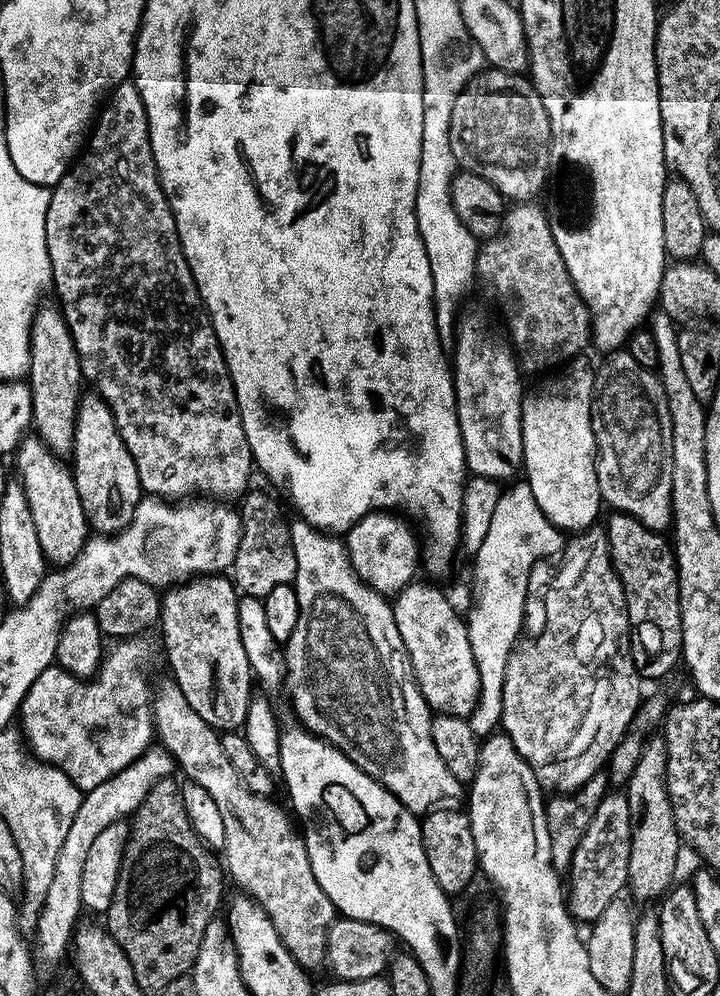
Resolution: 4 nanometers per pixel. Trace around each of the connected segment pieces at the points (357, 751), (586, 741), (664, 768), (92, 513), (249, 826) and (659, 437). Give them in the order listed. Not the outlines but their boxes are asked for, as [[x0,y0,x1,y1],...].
[[282,518,462,814],[502,526,642,794],[626,738,682,901],[46,83,254,535],[158,714,337,970],[592,350,672,533]]

